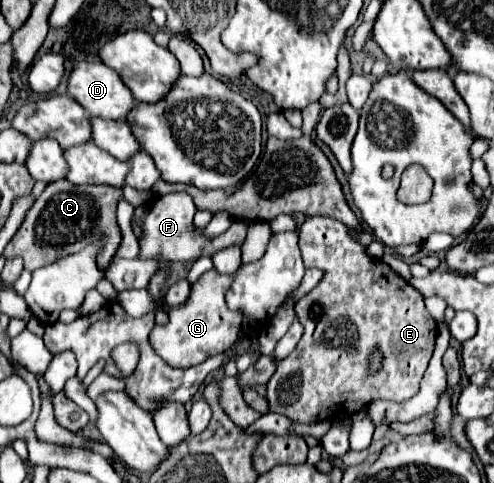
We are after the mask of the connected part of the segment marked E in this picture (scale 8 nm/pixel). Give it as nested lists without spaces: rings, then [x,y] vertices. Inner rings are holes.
[[[307,217],[299,227],[299,247],[305,267],[319,267],[325,271],[321,283],[295,303],[297,319],[303,325],[303,337],[295,351],[287,355],[275,369],[267,383],[269,413],[285,415],[293,423],[315,421],[339,421],[357,413],[373,399],[407,401],[419,391],[421,377],[429,365],[435,349],[435,319],[427,313],[423,295],[417,293],[405,279],[391,271],[381,259],[369,257],[365,247],[347,235],[347,227],[329,217]],[[381,349],[385,359],[383,367],[375,375],[367,375],[369,351]]]

